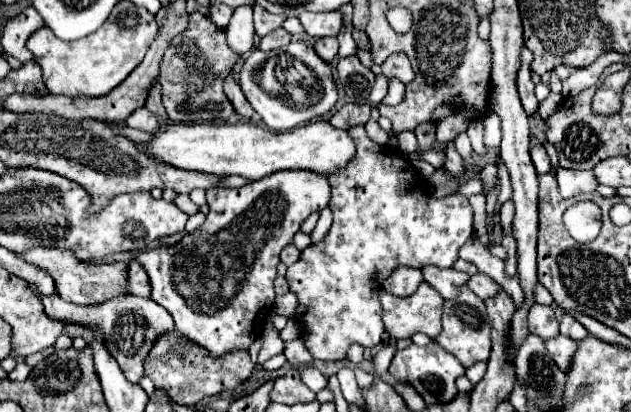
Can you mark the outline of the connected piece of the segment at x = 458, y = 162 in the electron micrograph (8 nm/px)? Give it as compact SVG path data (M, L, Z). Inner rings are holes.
M449 141L447 143L447 153L446 153L446 161L444 167L450 171L452 174L460 174L464 171L464 163L456 151L454 141Z

